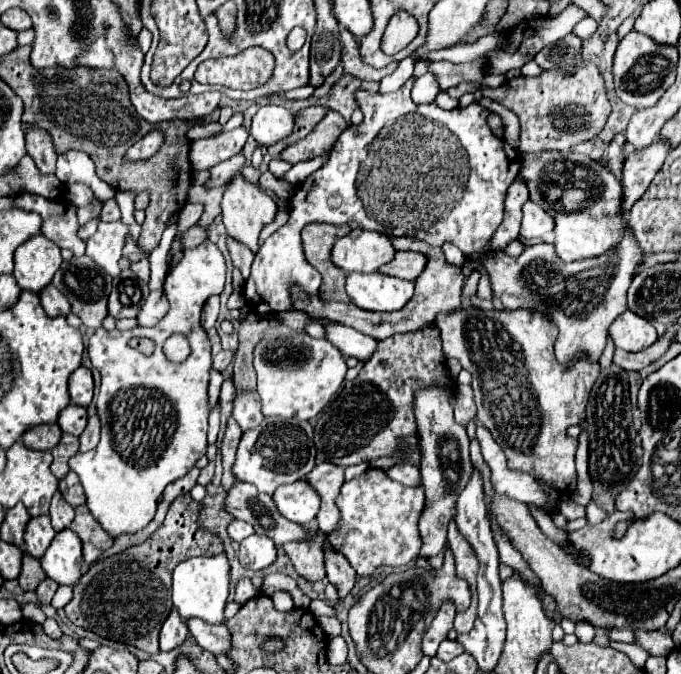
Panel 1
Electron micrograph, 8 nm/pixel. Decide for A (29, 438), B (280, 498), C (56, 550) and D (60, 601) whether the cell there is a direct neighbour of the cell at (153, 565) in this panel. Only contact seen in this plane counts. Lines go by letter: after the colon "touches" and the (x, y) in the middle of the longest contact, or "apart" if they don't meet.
A: apart
B: apart
C: touches (79, 578)
D: touches (70, 599)

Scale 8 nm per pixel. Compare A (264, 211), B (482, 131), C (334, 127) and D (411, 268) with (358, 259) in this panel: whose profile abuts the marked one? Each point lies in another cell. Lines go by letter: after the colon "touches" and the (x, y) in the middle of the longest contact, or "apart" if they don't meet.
A: apart
B: touches (372, 230)
C: apart
D: touches (388, 261)

